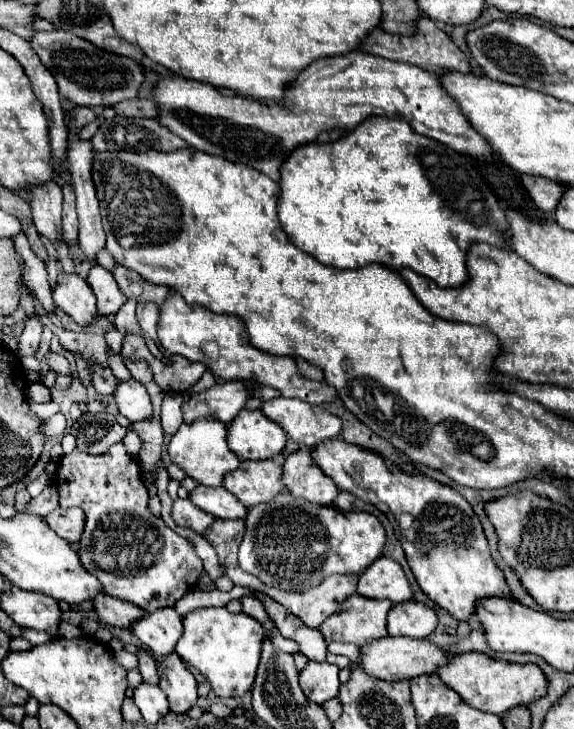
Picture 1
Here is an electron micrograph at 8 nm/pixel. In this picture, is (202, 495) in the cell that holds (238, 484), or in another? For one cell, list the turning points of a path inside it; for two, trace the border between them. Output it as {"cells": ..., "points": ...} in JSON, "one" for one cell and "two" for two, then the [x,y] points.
{"cells":"two","points":[[223,485],[225,485],[225,488],[227,488],[227,490],[230,490],[248,509]]}

